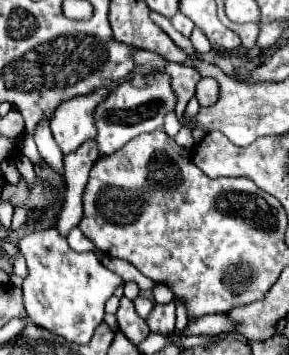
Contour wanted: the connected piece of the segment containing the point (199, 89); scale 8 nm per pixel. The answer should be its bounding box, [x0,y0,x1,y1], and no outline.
[196,78,218,106]

